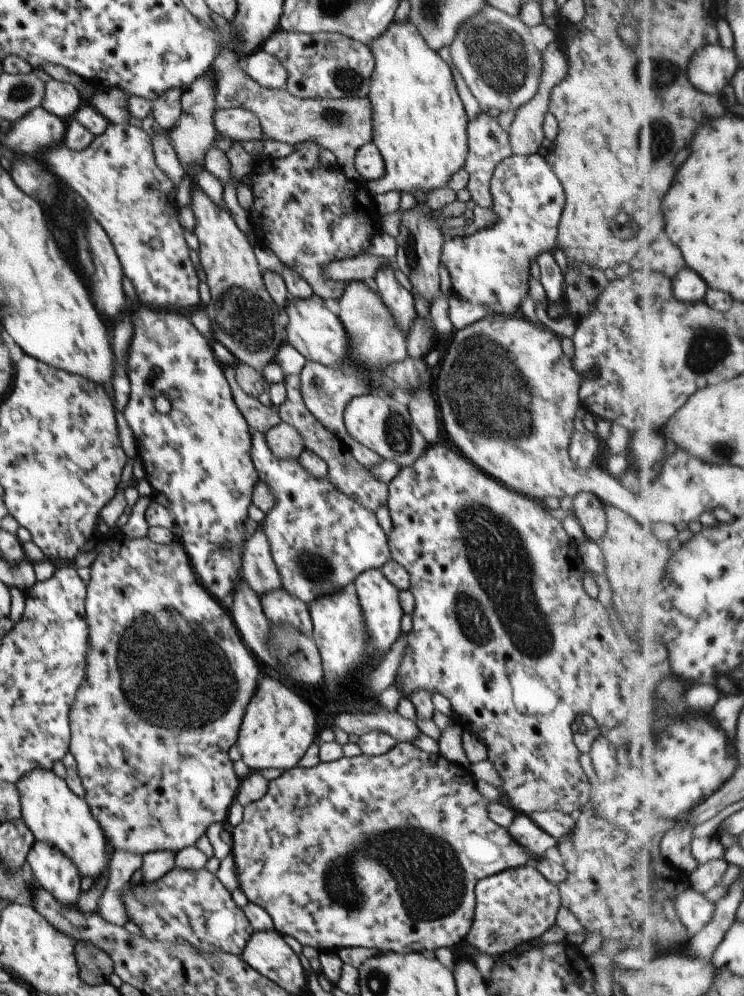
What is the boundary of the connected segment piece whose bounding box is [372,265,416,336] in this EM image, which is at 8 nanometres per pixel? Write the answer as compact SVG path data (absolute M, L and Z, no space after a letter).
M383 265L372 276L376 290L380 294L383 304L389 309L395 324L406 336L409 323L415 318L412 294L399 285L393 275L391 265Z

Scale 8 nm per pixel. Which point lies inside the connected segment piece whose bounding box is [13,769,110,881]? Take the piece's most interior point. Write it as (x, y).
(53, 814)

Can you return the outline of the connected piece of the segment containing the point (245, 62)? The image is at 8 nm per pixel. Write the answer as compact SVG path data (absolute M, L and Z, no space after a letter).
M259 48L241 61L243 72L255 83L265 88L283 87L287 80L285 67L276 56L267 54Z

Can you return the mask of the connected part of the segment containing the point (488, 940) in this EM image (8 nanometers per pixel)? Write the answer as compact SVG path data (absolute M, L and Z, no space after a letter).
M533 863L479 879L474 886L474 897L472 923L464 940L469 947L491 957L537 939L556 924L556 912L560 906L558 886L550 883Z

